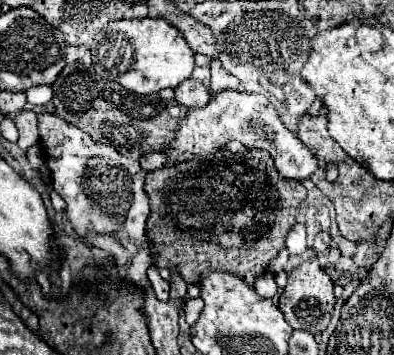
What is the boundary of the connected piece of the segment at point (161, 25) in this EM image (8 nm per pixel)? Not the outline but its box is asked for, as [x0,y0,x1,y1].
[92,18,194,94]

